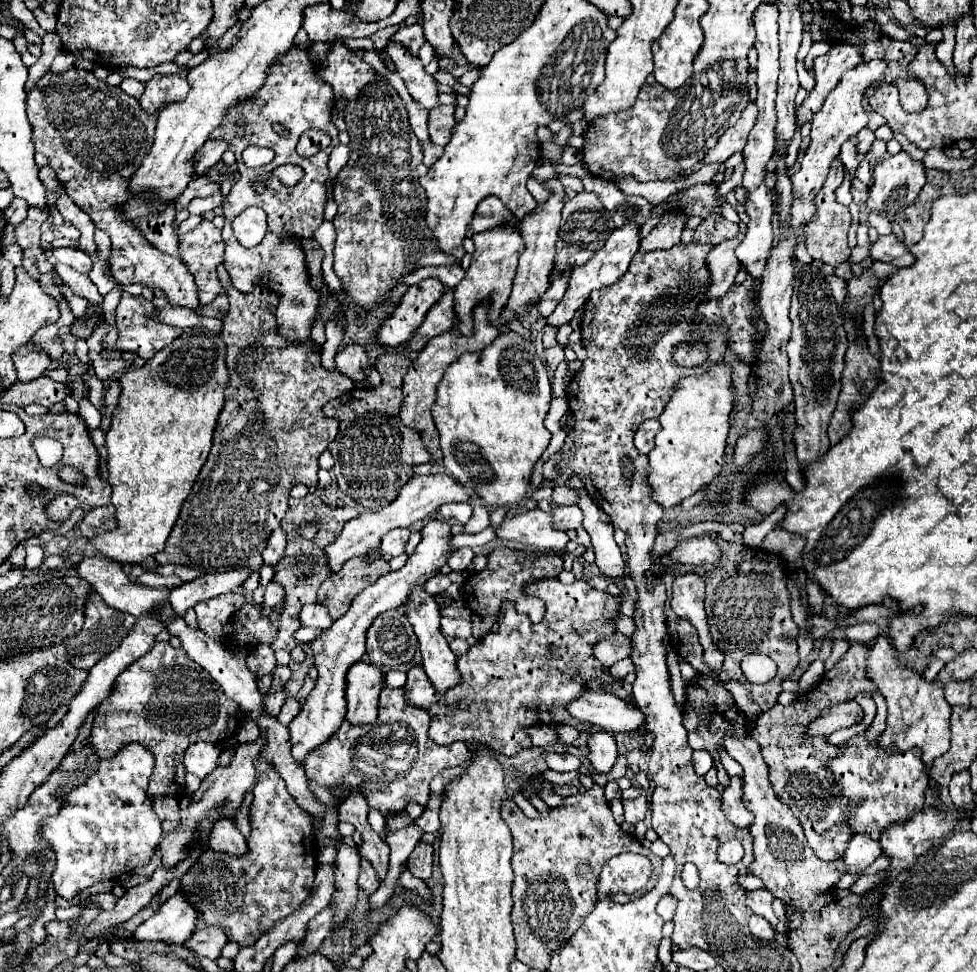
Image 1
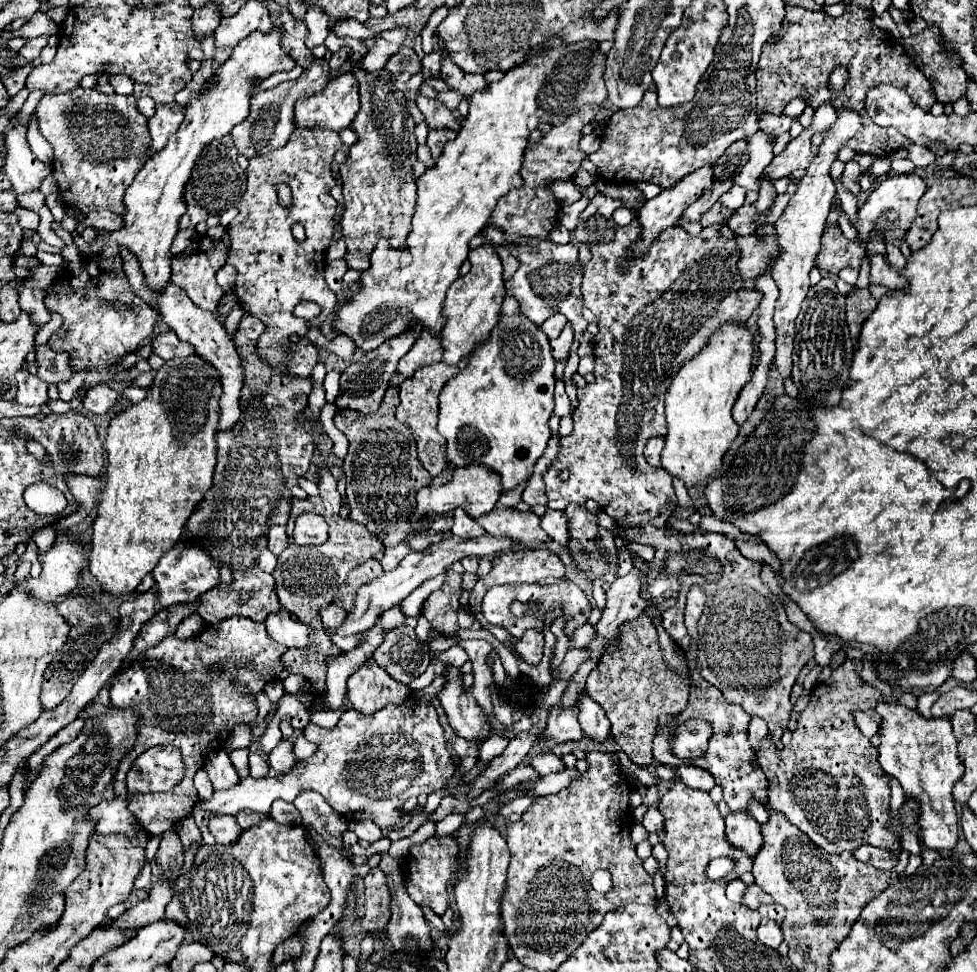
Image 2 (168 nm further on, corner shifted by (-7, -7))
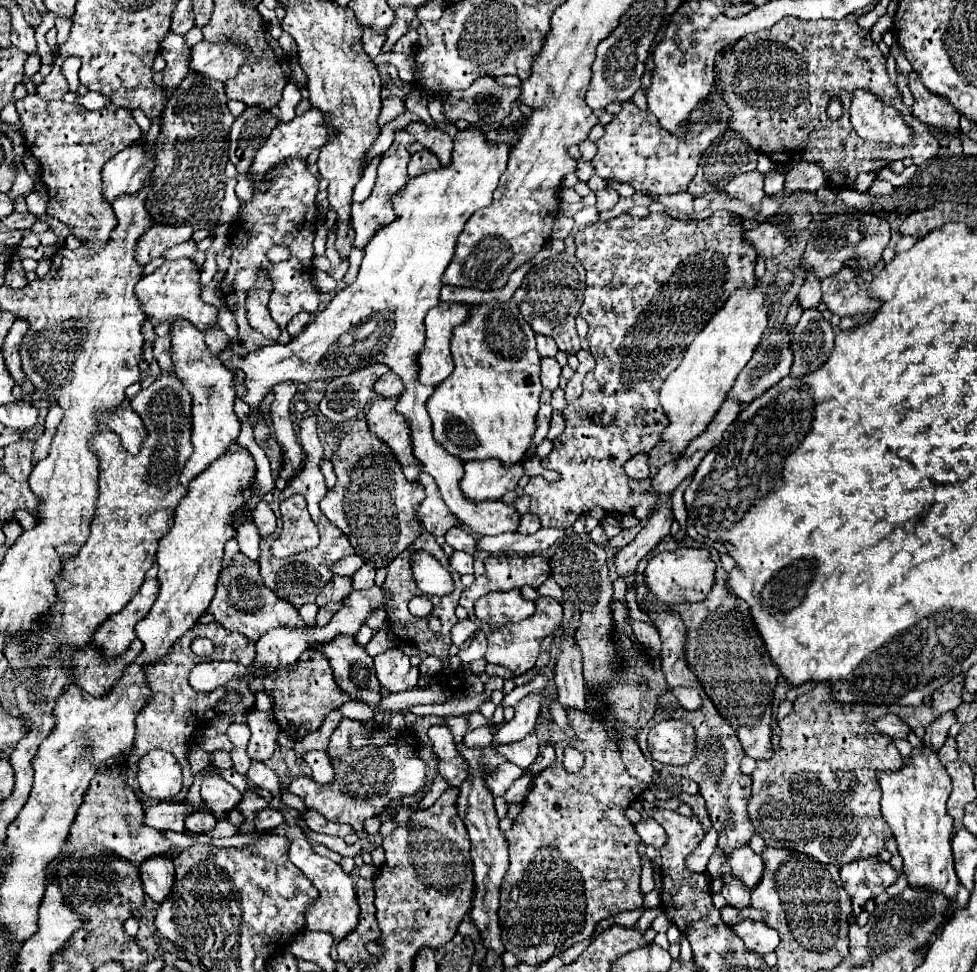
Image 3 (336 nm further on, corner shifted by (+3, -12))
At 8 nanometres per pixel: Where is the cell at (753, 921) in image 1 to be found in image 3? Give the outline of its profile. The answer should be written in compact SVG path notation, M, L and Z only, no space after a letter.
M744 920L740 924L732 926L732 932L744 940L746 950L754 952L758 956L764 956L768 952L774 952L780 944L778 932L768 928L764 922L752 922L752 920Z

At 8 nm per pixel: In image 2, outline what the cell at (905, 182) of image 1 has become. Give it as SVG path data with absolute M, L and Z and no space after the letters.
M916 173L888 175L884 181L880 181L878 187L870 193L866 203L858 211L856 231L860 233L862 241L866 243L868 235L874 235L876 239L882 239L882 241L902 241L910 223L918 215L916 205L924 195L924 191L926 191L926 181Z

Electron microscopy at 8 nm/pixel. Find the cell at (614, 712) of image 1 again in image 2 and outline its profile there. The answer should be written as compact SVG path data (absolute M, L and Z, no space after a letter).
M578 703L564 709L564 707L552 707L550 717L548 717L548 727L546 727L546 737L544 737L544 747L554 747L556 743L562 741L580 741L584 739L584 731L578 721Z

